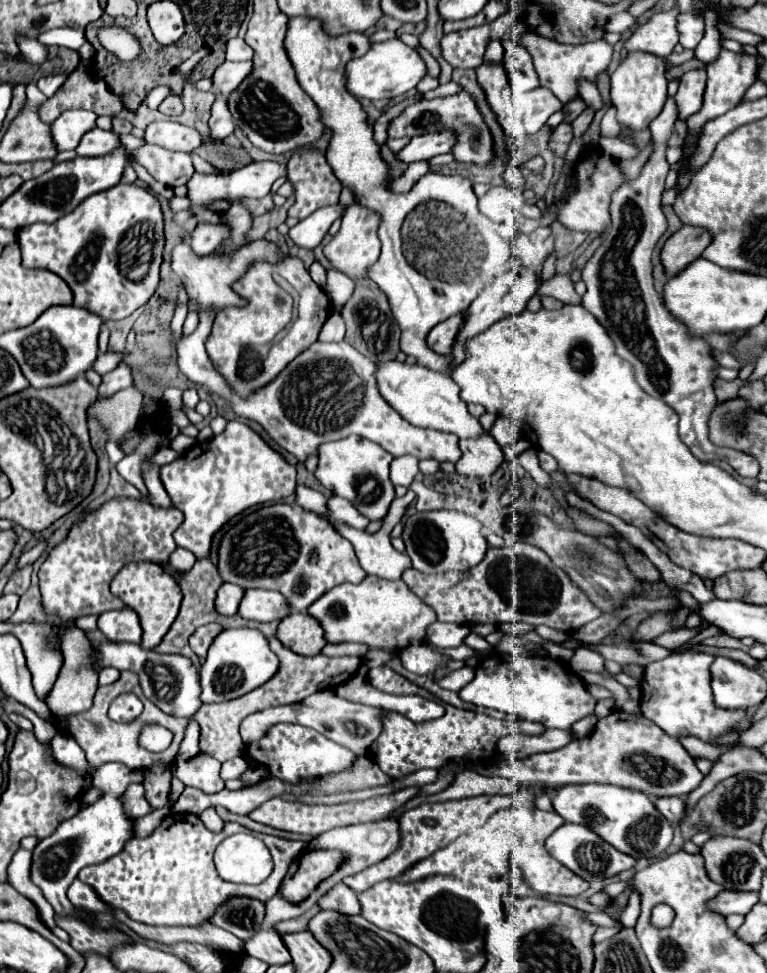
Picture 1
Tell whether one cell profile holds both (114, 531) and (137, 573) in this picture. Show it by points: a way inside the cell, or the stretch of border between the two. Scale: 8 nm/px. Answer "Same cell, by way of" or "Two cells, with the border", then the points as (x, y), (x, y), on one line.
Two cells, with the border (111, 583), (118, 575), (118, 572), (124, 569), (126, 564), (151, 562), (152, 564), (159, 564), (161, 567), (164, 567)

